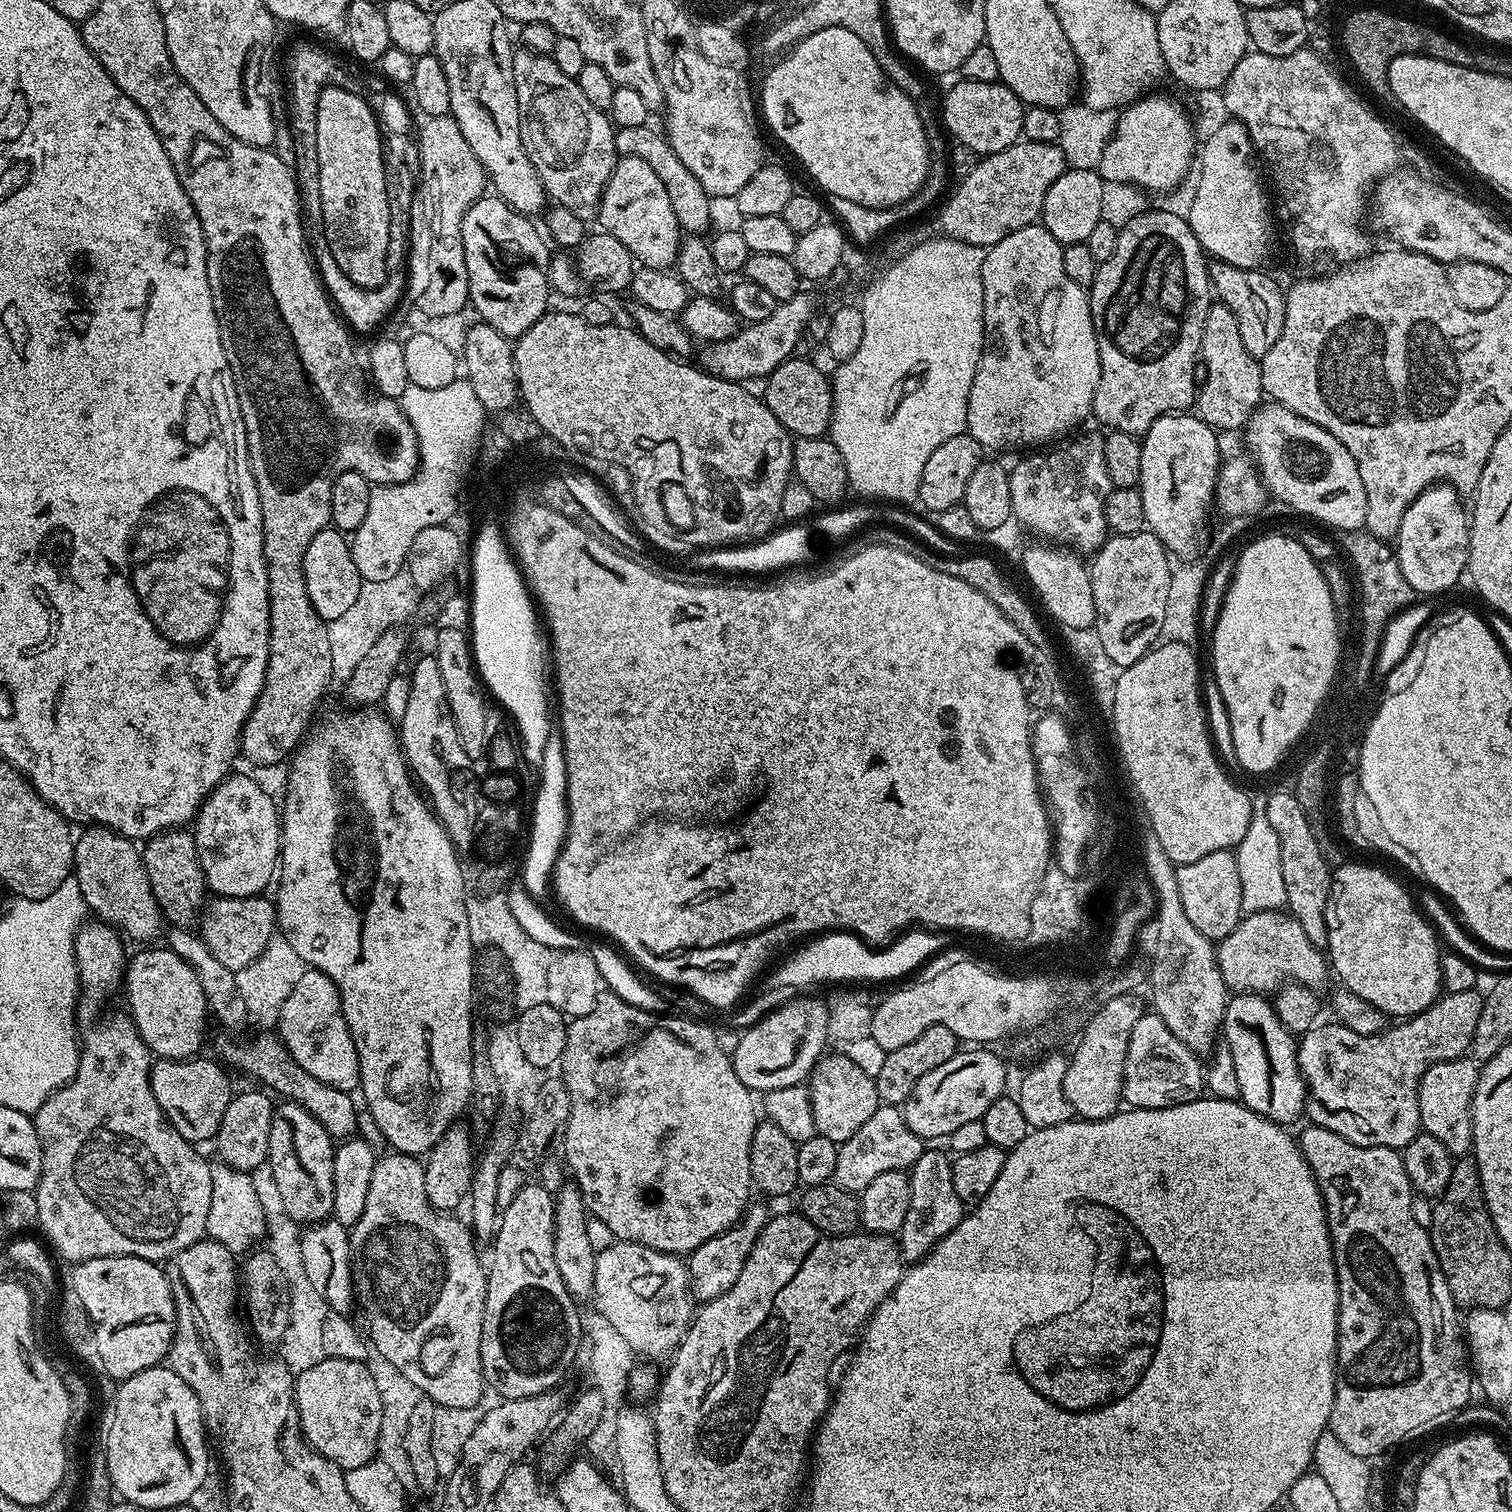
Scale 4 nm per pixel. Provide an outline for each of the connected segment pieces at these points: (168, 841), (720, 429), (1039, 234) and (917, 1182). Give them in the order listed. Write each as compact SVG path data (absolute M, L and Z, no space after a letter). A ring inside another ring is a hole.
M183 827L169 828L151 837L143 845L142 855L154 898L160 903L165 921L176 927L191 929L202 915L208 892L208 884L204 880L204 871L198 858L195 835Z
M549 310L545 312L542 318L538 318L538 322L534 322L534 326L530 326L530 330L526 330L526 334L522 334L515 341L512 357L516 363L518 396L522 404L528 407L533 422L545 432L546 435L544 436L549 441L555 442L557 445L560 443L564 450L571 450L574 442L578 442L580 446L582 446L582 442L594 442L594 438L592 438L594 428L608 428L608 430L614 430L614 432L618 428L624 428L626 432L630 432L630 436L634 436L634 434L642 436L644 434L644 438L650 438L650 440L668 438L668 446L674 444L678 448L676 450L678 452L678 464L680 464L678 466L678 488L684 490L686 502L688 502L690 514L692 514L692 518L690 518L692 520L692 530L686 532L682 528L674 528L674 534L680 540L686 538L688 544L694 545L697 550L739 546L764 539L777 527L776 520L781 519L782 490L786 490L788 481L793 479L794 476L792 466L793 437L784 429L782 422L778 422L778 418L774 418L774 414L765 406L763 399L757 393L755 396L754 393L747 392L744 389L747 387L743 383L711 376L710 373L704 372L695 363L681 362L677 357L658 350L658 346L650 346L650 342L646 342L646 338L642 338L635 328L631 326L619 328L618 324L613 322L608 325L591 325L575 311L572 313Z
M1040 222L1022 226L1022 230L1014 230L1014 234L1006 234L1006 238L1002 238L1002 242L992 245L985 251L980 271L982 274L982 306L984 307L984 350L980 354L978 370L974 374L974 382L970 386L970 398L966 406L966 422L968 423L966 431L986 450L992 451L992 448L996 452L1004 452L1007 448L1036 450L1075 433L1077 431L1075 428L1084 419L1089 419L1092 416L1094 394L1098 390L1100 381L1098 338L1094 330L1092 311L1088 305L1088 292L1080 288L1078 282L1070 282L1070 277L1066 275L1066 269L1062 267L1063 253L1064 245L1059 244L1054 238L1054 234L1050 234L1050 230L1046 230L1043 223Z
M936 1146L925 1147L924 1153L910 1169L910 1210L906 1210L906 1222L902 1222L898 1233L900 1254L905 1261L915 1262L927 1254L930 1249L966 1215L966 1206L954 1190L952 1160L947 1151L939 1152Z

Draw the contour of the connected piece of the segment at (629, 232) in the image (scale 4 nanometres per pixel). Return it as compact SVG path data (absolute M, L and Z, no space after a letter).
M621 156L604 187L598 213L599 227L609 232L645 268L671 269L680 252L682 231L665 186L647 161L636 156Z

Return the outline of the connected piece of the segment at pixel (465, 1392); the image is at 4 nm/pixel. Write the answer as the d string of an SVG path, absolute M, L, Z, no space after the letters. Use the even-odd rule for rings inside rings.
M395 1150L381 1155L374 1166L374 1175L370 1178L370 1194L366 1194L366 1210L362 1210L362 1218L351 1225L350 1239L352 1242L352 1287L358 1308L364 1311L364 1320L368 1323L367 1339L374 1349L375 1355L386 1358L393 1366L402 1370L403 1376L418 1386L421 1395L444 1408L472 1408L484 1396L483 1368L481 1366L481 1332L484 1299L488 1293L488 1274L485 1265L480 1265L480 1256L476 1253L478 1247L474 1233L467 1223L455 1220L455 1215L440 1212L426 1198L426 1178L424 1165L415 1156L406 1156Z

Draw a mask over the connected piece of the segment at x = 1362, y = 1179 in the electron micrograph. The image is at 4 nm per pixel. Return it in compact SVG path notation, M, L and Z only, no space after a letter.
M1308 1126L1304 1133L1299 1133L1298 1143L1300 1153L1306 1158L1314 1178L1318 1182L1320 1192L1324 1195L1324 1209L1328 1215L1328 1233L1332 1239L1332 1253L1336 1263L1336 1277L1340 1283L1340 1313L1338 1314L1338 1334L1336 1335L1336 1389L1334 1390L1334 1406L1328 1423L1330 1431L1336 1435L1343 1446L1351 1453L1363 1458L1380 1456L1391 1450L1395 1444L1403 1442L1407 1436L1416 1436L1419 1432L1428 1432L1439 1424L1469 1407L1474 1392L1474 1376L1467 1367L1460 1368L1456 1361L1456 1348L1452 1345L1452 1327L1456 1324L1456 1299L1450 1294L1450 1286L1446 1278L1440 1273L1440 1260L1434 1254L1434 1246L1428 1237L1427 1227L1416 1221L1416 1212L1412 1209L1414 1189L1410 1178L1404 1169L1403 1155L1394 1148L1371 1148L1358 1146L1338 1134L1334 1130L1326 1130L1315 1126Z

